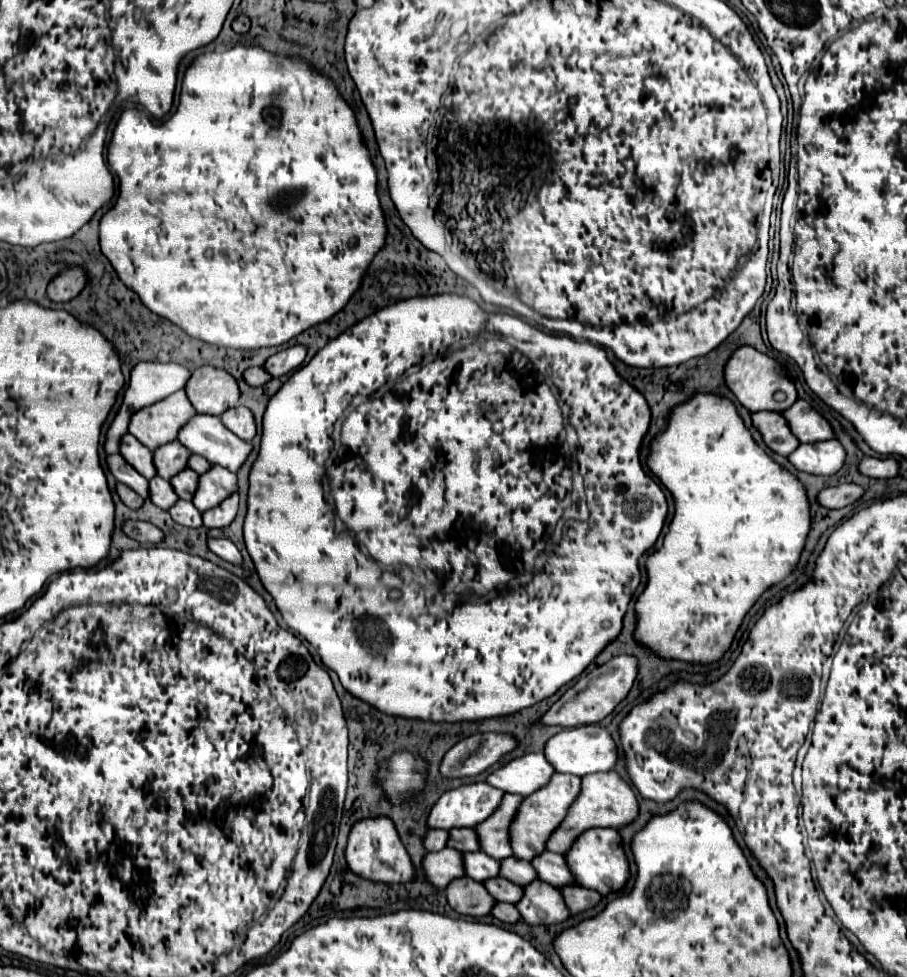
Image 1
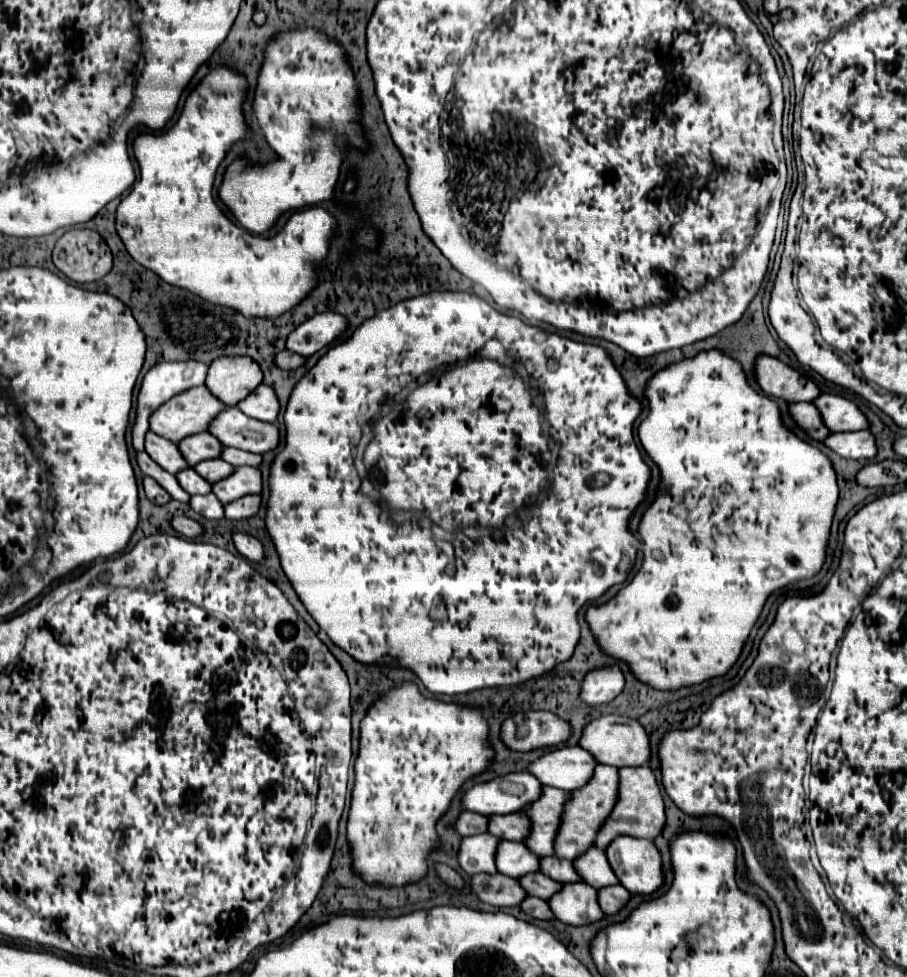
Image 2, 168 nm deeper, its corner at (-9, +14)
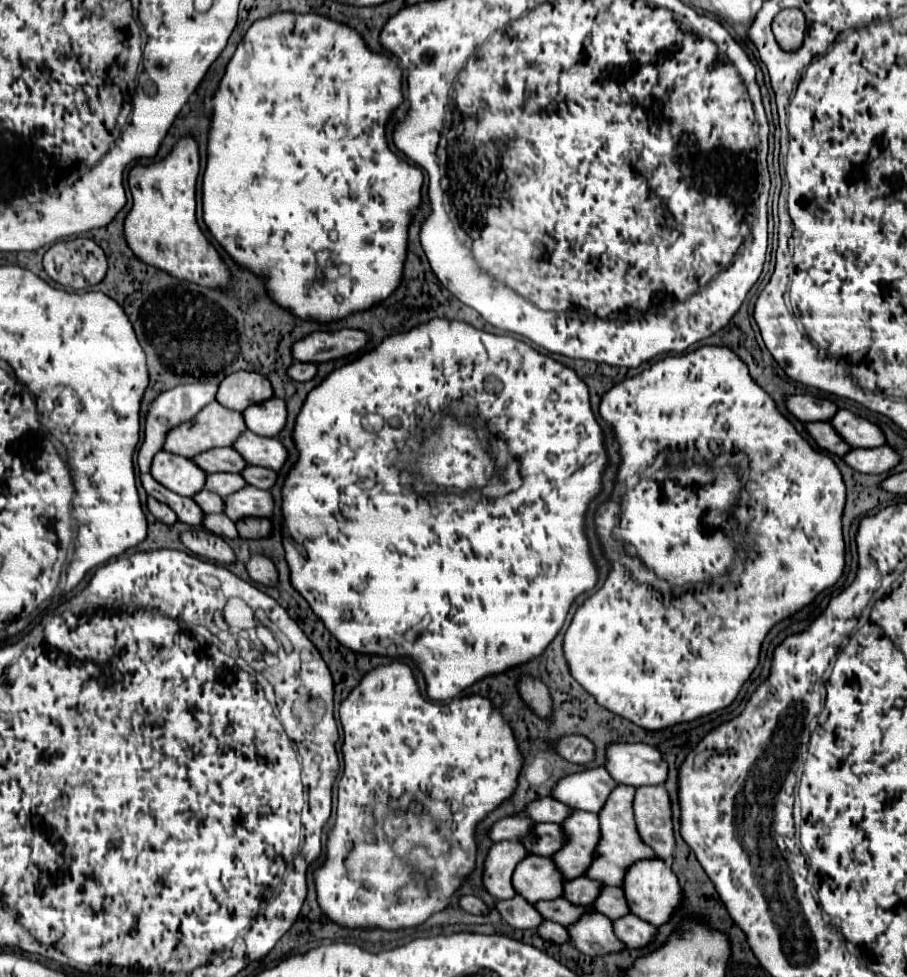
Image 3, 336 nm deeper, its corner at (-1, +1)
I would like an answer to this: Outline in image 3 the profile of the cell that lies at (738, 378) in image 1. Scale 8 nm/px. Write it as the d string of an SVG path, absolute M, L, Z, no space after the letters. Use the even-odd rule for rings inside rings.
M789 395L785 399L785 407L791 415L795 415L799 421L827 421L831 415L835 415L837 405L827 399L817 399L811 395Z

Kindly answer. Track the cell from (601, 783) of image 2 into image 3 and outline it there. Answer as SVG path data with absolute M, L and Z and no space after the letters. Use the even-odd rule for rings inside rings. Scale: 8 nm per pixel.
M615 785L613 791L609 793L603 809L599 811L599 825L601 825L601 837L595 847L595 857L587 871L583 873L589 879L603 881L607 885L621 887L623 883L623 871L635 861L635 859L651 859L655 857L649 847L645 847L635 831L635 821L633 821L633 791L635 787L631 785Z

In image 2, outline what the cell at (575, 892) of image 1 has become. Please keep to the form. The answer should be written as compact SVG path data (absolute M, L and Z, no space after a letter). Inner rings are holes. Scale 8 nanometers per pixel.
M607 886L599 890L599 904L605 914L619 914L631 900L631 894L623 886Z

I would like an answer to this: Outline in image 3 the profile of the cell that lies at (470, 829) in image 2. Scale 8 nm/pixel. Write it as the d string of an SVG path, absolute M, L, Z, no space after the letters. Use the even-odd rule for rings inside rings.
M505 817L497 823L491 825L491 829L487 831L487 837L493 841L493 843L499 843L499 841L505 841L505 839L519 839L525 835L527 829L531 829L533 823L525 817Z

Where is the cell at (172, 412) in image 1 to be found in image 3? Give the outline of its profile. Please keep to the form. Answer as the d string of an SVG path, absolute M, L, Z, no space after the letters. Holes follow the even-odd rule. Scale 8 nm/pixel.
M209 403L205 405L193 419L173 427L171 431L167 431L165 435L165 443L163 443L163 451L181 455L181 457L195 457L203 451L209 451L213 447L227 447L233 443L233 439L237 439L239 433L243 433L247 427L243 423L243 417L239 411L229 411L225 407L221 407L219 403Z

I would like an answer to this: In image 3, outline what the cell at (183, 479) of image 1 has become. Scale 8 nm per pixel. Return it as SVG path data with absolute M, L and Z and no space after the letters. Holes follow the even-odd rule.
M211 473L205 479L205 489L217 493L217 495L231 495L239 489L243 489L247 483L243 481L243 477L239 473Z

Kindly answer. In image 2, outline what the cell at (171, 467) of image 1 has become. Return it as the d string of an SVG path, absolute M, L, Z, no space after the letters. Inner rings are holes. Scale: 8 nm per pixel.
M201 432L201 434L189 436L179 442L179 450L191 466L195 466L197 462L203 462L203 460L219 458L223 448L225 446L209 432Z

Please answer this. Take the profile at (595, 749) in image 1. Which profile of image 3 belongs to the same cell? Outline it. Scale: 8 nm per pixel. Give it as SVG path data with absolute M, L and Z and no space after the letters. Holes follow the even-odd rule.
M645 743L607 745L605 769L617 783L633 787L661 785L667 779L667 763L661 759L661 753Z

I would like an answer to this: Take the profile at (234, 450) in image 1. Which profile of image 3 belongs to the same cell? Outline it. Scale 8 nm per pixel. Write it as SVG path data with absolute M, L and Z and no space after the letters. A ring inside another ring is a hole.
M243 431L231 445L249 465L267 467L279 471L287 459L287 449L275 437L261 437L251 431Z

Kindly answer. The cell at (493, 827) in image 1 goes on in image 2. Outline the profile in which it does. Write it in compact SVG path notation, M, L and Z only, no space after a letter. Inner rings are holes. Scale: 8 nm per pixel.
M545 786L541 798L525 808L531 818L531 834L525 844L539 856L555 856L553 844L555 830L559 830L559 810L563 810L563 798L567 798L567 792Z

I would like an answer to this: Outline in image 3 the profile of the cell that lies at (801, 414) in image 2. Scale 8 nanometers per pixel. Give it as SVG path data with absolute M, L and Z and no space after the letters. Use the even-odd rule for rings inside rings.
M813 421L813 423L805 423L805 431L813 437L813 441L827 453L835 453L835 455L845 455L851 447L835 433L833 427L829 427L829 423L825 421Z

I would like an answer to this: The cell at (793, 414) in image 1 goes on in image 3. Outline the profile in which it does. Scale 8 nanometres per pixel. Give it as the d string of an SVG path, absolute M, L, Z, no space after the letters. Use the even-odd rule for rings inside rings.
M839 409L833 419L829 419L831 427L847 441L851 447L879 447L885 445L885 437L877 425L871 421L853 415L847 409Z

